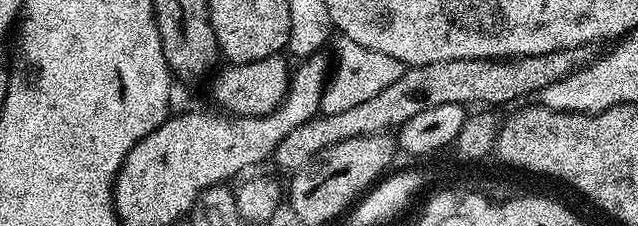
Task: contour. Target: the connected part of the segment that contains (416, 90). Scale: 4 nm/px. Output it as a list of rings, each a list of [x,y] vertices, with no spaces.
[[[594,45],[578,46],[577,48],[565,48],[548,54],[524,54],[514,60],[500,60],[497,58],[470,58],[469,60],[437,60],[437,64],[421,64],[409,66],[404,69],[401,80],[389,84],[385,92],[377,92],[377,96],[357,104],[357,108],[347,108],[345,112],[336,114],[323,114],[309,119],[305,124],[293,128],[275,149],[273,162],[276,162],[286,172],[294,172],[301,169],[309,160],[313,160],[323,150],[328,150],[333,144],[341,140],[353,140],[353,136],[369,136],[370,134],[386,134],[396,128],[405,125],[413,116],[425,112],[429,108],[437,108],[441,104],[457,104],[464,108],[471,108],[474,102],[483,102],[484,107],[500,108],[506,102],[515,102],[526,94],[538,95],[539,91],[549,88],[551,84],[557,84],[559,80],[565,80],[573,72],[595,61],[597,50]]]

